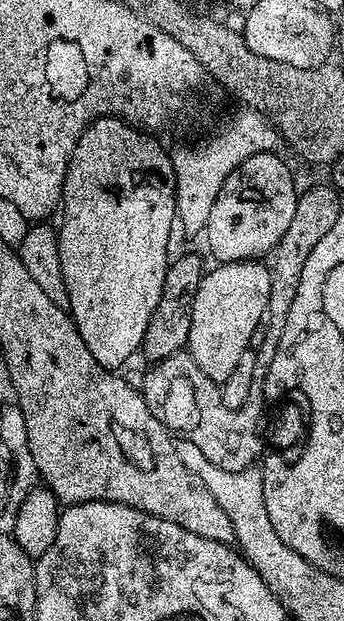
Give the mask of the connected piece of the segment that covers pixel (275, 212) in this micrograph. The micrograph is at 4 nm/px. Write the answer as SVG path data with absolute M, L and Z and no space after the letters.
M277 152L252 154L227 176L219 196L215 196L203 238L209 241L209 250L218 263L264 259L283 240L283 232L287 232L291 216L295 216L299 186L293 183L293 174L279 155Z

